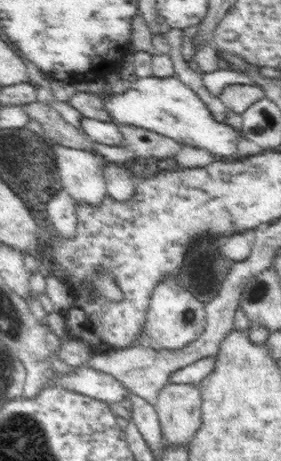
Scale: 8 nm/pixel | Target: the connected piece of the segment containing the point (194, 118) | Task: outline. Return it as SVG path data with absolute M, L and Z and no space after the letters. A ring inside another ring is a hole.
M175 76L139 78L131 85L130 90L107 96L103 104L105 111L119 126L129 124L151 130L172 138L183 146L207 149L212 154L225 158L237 152L238 140L243 137L243 132L215 120L198 95Z

